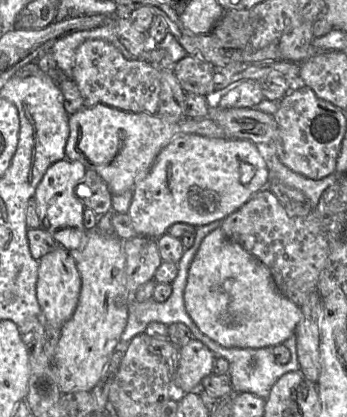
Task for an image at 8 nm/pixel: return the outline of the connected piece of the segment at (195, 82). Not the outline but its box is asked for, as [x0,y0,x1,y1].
[172,55,214,96]

